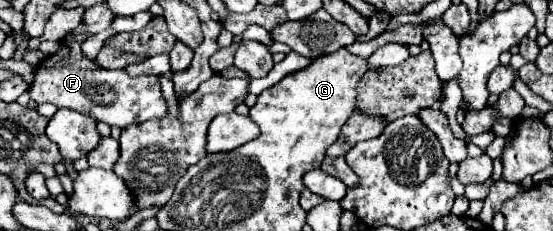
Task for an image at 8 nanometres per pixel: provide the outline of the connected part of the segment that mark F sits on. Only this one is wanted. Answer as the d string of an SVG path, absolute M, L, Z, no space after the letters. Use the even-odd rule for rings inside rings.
M78 25L68 39L60 41L56 53L42 59L36 67L36 79L28 89L28 95L36 103L54 103L56 107L72 109L82 115L90 115L96 121L104 121L108 125L126 127L132 123L142 123L146 119L162 117L166 113L166 101L162 97L158 77L140 75L130 77L124 69L108 71L100 67L96 61L82 55L80 45L88 39L86 27Z

